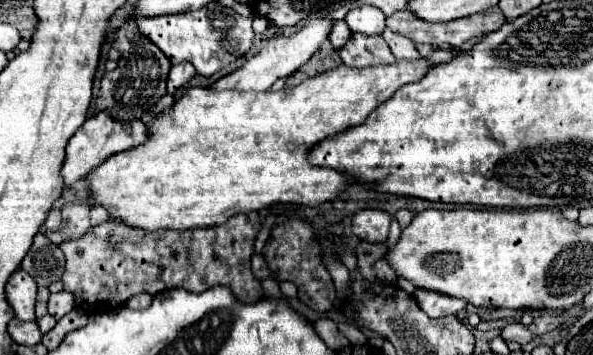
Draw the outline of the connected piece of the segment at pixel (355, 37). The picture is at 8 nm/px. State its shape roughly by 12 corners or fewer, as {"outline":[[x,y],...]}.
{"outline":[[353,33],[339,49],[347,67],[397,63],[381,35]]}

